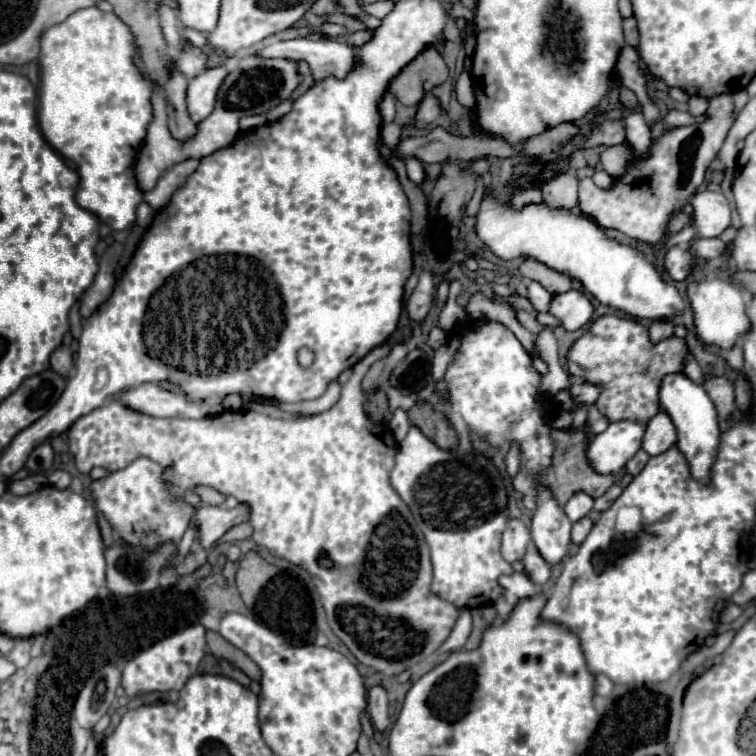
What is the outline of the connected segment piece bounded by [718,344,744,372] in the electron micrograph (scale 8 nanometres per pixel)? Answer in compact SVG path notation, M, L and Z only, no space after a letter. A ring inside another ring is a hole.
M734 346L730 350L718 350L720 356L724 356L728 360L728 364L732 366L732 370L736 372L742 372L742 366L744 366L744 354L742 354L742 346Z

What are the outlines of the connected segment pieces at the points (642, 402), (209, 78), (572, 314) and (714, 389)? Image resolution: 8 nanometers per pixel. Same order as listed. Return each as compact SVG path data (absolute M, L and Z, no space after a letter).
M604 314L572 344L566 360L568 372L600 386L596 408L608 422L632 420L646 424L660 412L660 384L666 374L682 372L688 346L684 338L670 336L658 344L650 340L648 328L634 318Z
M226 64L204 70L200 76L192 78L188 84L188 112L194 122L200 122L214 110L216 92L222 86L228 70Z
M568 290L552 298L548 312L564 330L578 330L592 318L592 310L590 300L580 290Z
M708 378L704 382L704 390L708 392L710 400L714 402L714 406L718 410L718 416L728 420L736 410L732 382L728 382L726 378Z

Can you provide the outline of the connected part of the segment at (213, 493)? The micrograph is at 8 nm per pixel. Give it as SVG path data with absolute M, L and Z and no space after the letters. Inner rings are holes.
M198 486L198 488L196 488L196 494L200 496L202 503L200 508L202 508L202 506L222 506L224 500L226 500L224 494L220 494L218 490L214 490L214 488L210 488L210 486Z

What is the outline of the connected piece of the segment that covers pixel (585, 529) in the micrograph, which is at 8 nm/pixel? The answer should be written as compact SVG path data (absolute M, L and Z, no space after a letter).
M582 518L582 520L578 520L574 526L572 526L572 542L574 544L582 544L584 542L584 538L588 536L588 532L592 530L592 520L590 518Z

